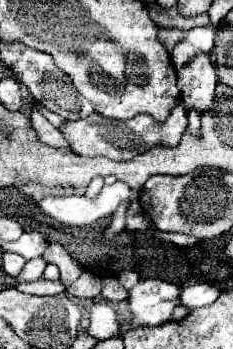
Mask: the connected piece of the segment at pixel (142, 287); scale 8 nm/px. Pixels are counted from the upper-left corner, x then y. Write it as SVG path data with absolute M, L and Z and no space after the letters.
M158 278L142 279L130 290L130 326L160 326L170 322L172 310L180 304L178 286Z

